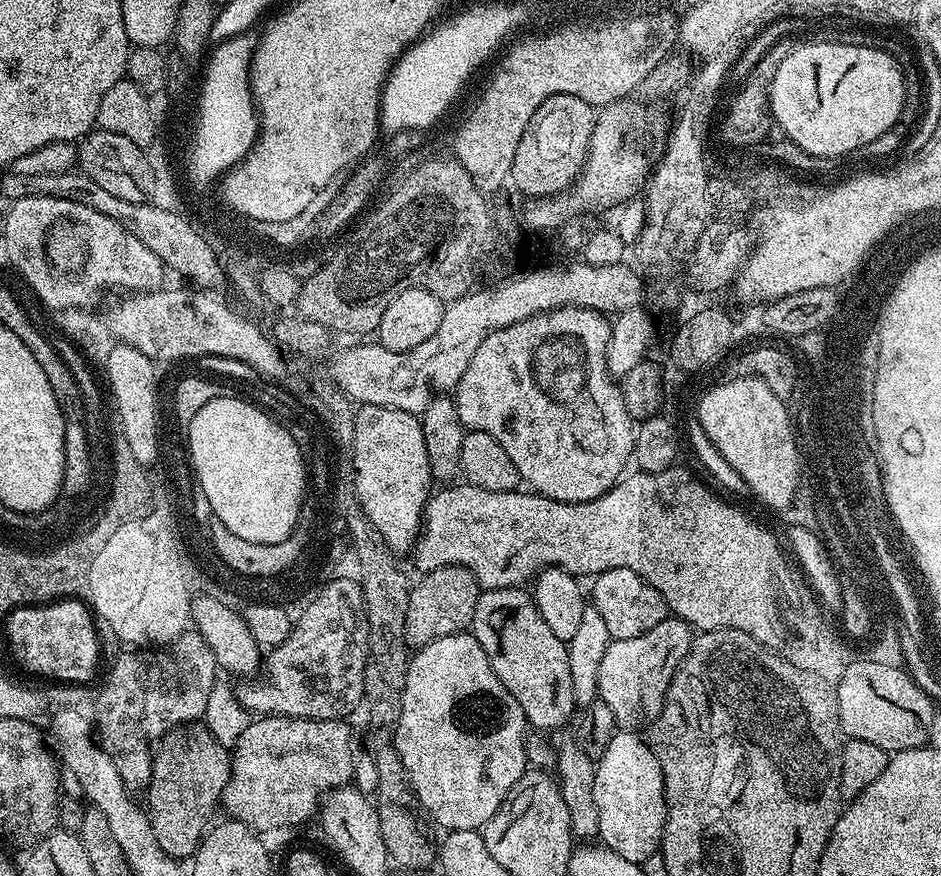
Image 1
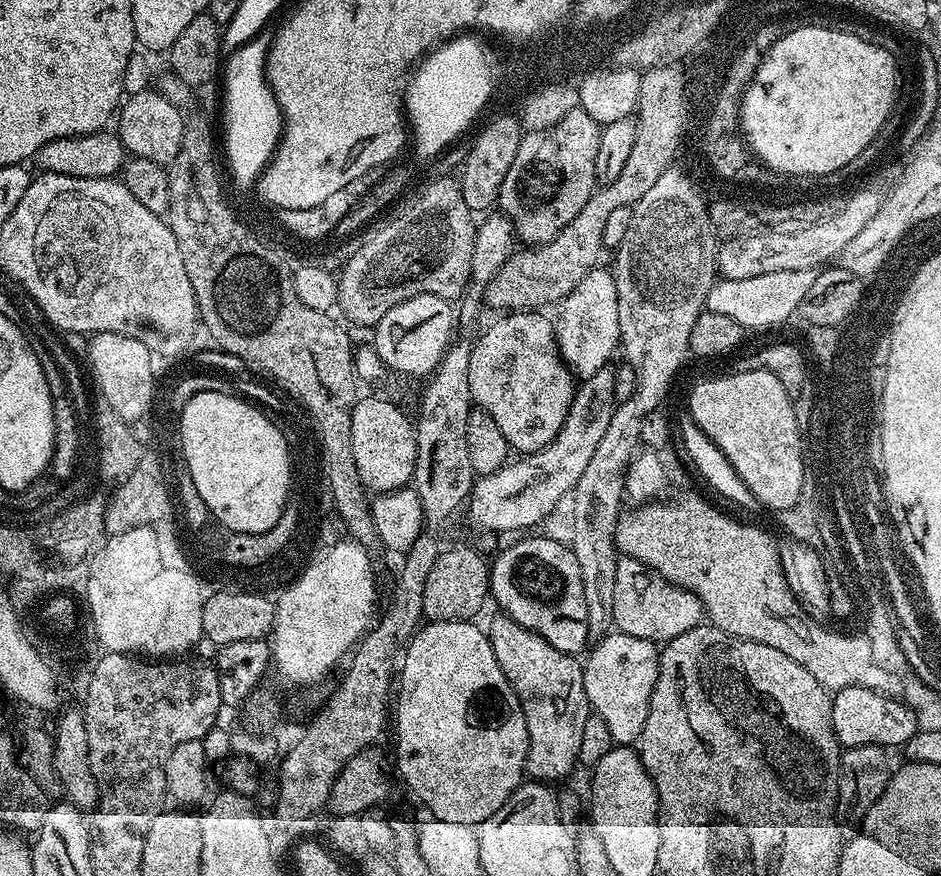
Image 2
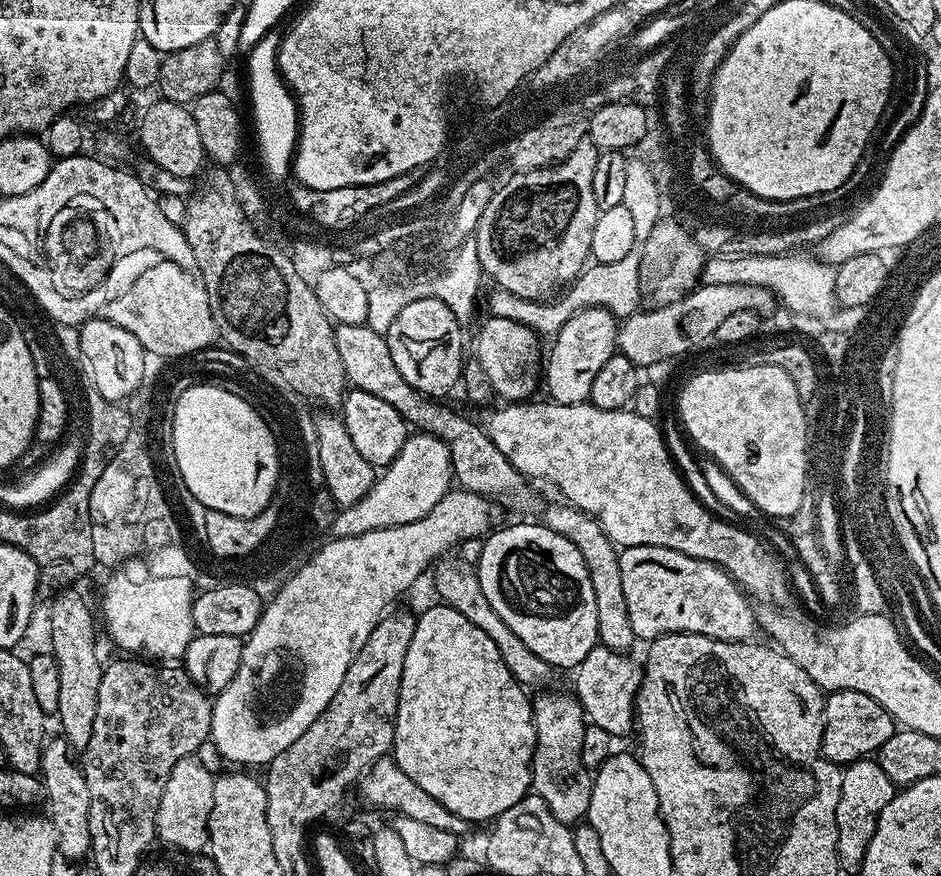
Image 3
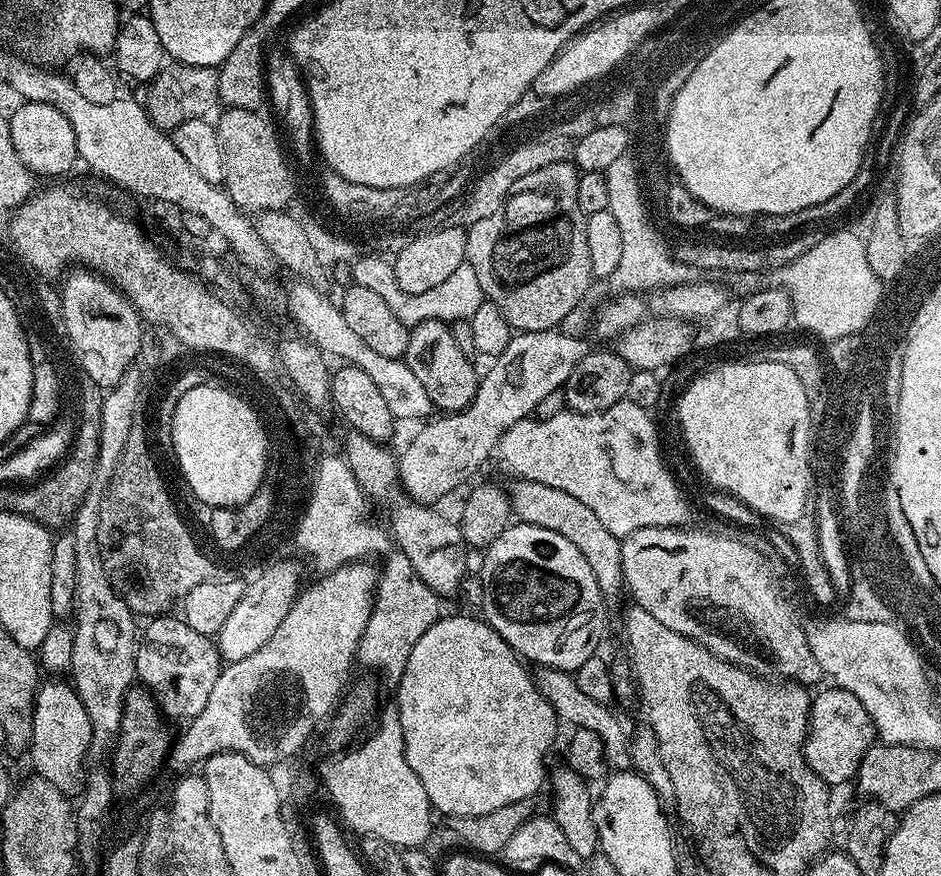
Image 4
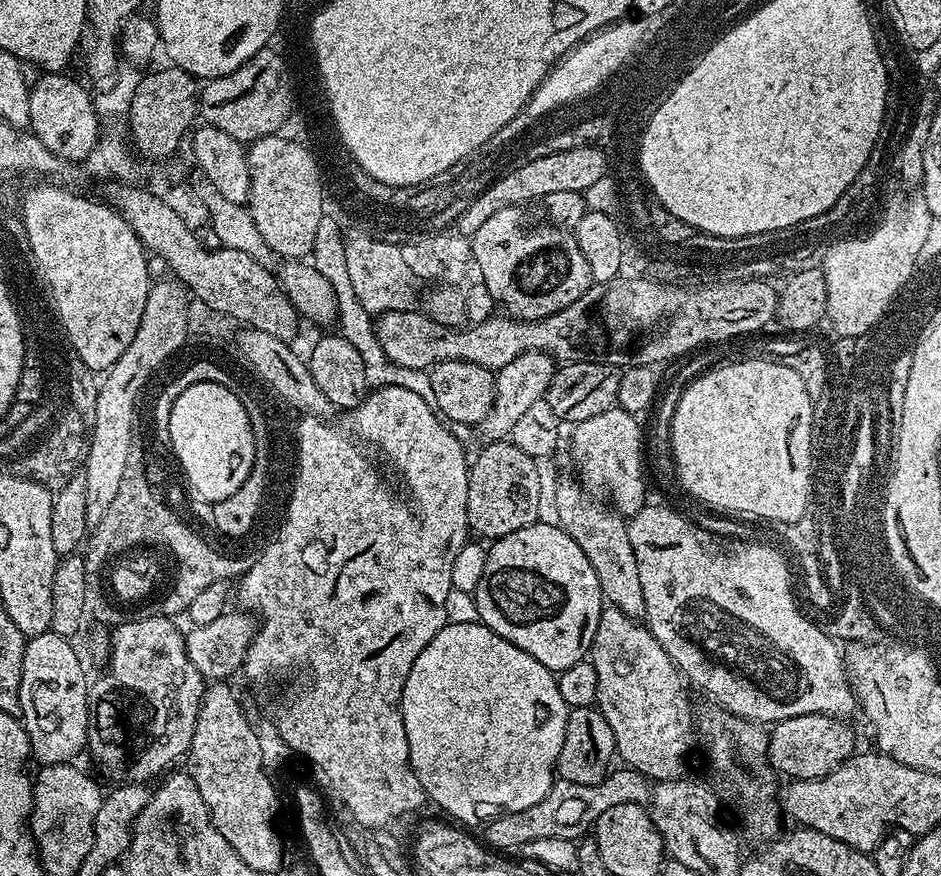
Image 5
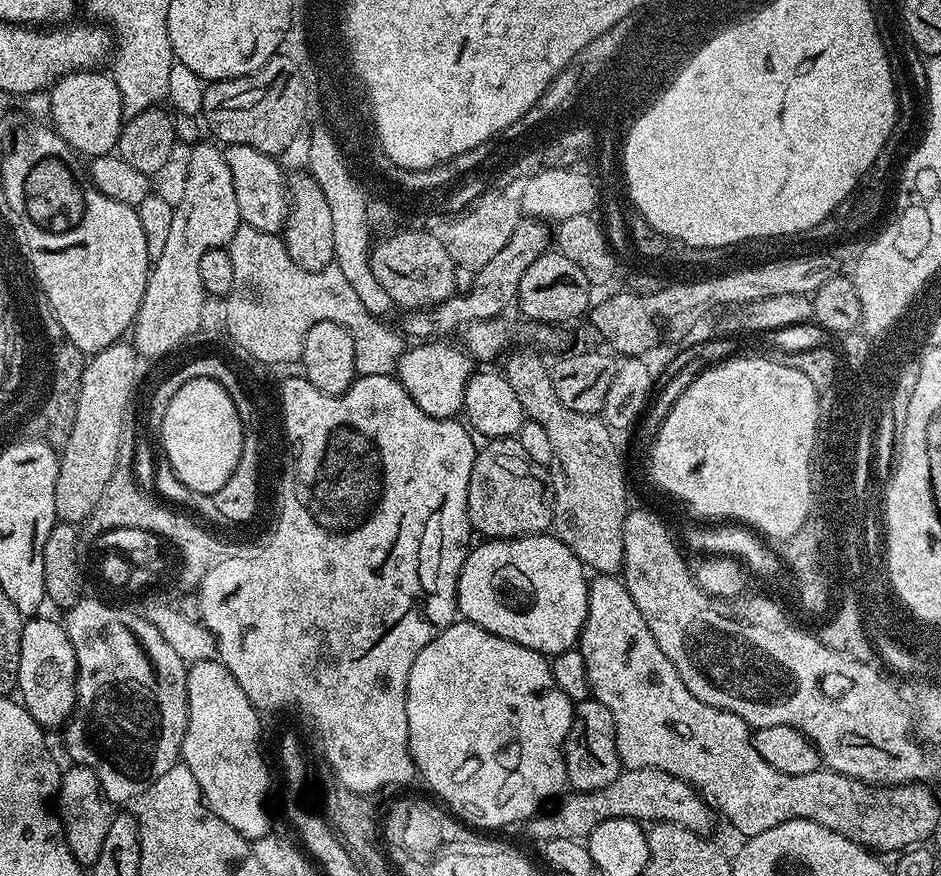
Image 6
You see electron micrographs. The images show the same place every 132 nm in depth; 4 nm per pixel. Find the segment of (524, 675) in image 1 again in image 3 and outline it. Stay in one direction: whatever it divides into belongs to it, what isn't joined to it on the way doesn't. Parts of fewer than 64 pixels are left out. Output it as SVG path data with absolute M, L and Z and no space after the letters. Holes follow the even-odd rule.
M544 690L532 700L532 717L536 731L536 749L532 755L531 791L558 818L558 822L575 826L585 819L590 810L592 781L586 778L582 762L582 734L586 727L584 707L571 691Z

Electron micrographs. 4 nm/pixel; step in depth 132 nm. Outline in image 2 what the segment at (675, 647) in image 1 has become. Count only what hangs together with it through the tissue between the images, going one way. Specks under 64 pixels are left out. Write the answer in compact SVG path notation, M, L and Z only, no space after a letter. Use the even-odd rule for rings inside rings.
M615 630L599 637L591 648L587 653L588 661L585 659L582 664L589 709L606 722L613 745L635 745L642 734L642 726L646 726L650 694L654 694L654 682L658 682L660 648L646 638L634 638Z

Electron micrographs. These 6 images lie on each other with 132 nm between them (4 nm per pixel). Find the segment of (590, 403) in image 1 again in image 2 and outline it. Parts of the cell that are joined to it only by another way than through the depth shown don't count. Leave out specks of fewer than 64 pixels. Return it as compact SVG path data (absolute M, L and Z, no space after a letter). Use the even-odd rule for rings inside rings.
M518 312L515 314L504 314L501 320L496 320L472 345L472 353L470 354L470 394L472 395L472 403L477 409L485 411L486 414L494 418L494 422L498 424L498 429L502 430L509 449L515 450L517 453L527 454L529 452L537 452L542 450L548 444L555 440L556 435L560 432L560 427L564 425L564 419L568 417L568 408L572 404L572 394L574 391L573 373L570 371L564 359L560 357L560 348L556 345L556 329L553 321L547 320L544 314L529 314L527 312Z

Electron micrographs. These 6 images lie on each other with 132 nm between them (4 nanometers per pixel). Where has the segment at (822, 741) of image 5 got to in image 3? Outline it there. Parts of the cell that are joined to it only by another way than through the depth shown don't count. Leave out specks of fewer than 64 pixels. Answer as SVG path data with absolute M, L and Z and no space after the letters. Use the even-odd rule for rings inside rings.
M854 690L827 693L824 702L824 756L835 764L847 766L861 758L879 753L894 731L892 716L874 698Z

